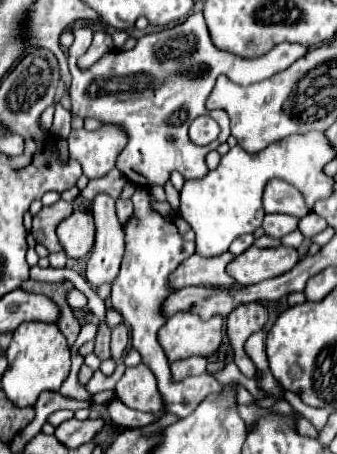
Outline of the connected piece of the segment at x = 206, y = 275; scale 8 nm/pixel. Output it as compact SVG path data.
M230 252L214 258L202 258L194 254L172 272L170 282L176 290L184 286L232 286L234 278L226 272L230 260L234 260L234 254Z

